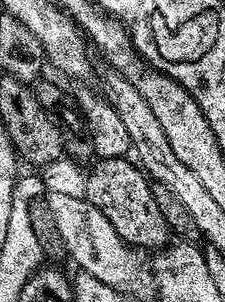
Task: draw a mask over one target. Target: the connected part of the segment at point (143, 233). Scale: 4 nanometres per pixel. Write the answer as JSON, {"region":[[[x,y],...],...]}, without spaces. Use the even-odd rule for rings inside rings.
{"region":[[[117,156],[107,160],[99,159],[94,169],[86,172],[85,200],[96,206],[108,222],[115,227],[116,234],[134,250],[154,248],[161,250],[167,247],[168,229],[164,218],[157,209],[153,198],[151,181],[147,173],[130,158]]]}

